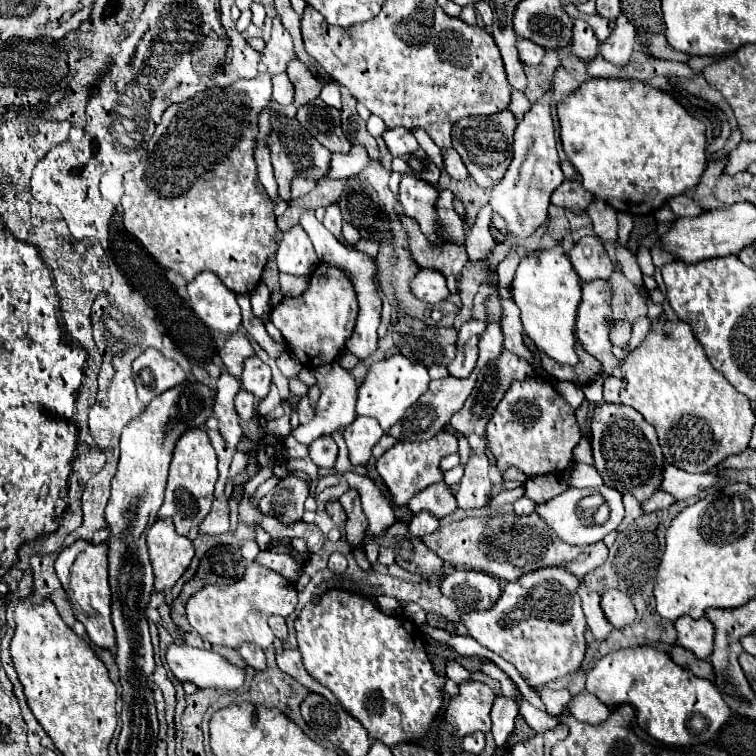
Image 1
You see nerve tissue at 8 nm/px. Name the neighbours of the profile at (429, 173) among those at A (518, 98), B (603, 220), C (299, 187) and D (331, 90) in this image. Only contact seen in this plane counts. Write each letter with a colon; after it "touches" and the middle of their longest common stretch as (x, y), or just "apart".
A: apart
B: apart
C: apart
D: apart

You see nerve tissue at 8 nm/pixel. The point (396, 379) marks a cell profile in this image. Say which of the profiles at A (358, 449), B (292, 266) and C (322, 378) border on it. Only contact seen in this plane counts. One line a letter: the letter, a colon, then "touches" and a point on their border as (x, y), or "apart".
A: touches (375, 419)
B: apart
C: touches (356, 400)

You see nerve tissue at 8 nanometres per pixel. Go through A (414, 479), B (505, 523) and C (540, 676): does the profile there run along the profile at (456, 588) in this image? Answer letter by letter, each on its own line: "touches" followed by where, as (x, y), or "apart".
A: apart
B: touches (481, 571)
C: touches (491, 606)

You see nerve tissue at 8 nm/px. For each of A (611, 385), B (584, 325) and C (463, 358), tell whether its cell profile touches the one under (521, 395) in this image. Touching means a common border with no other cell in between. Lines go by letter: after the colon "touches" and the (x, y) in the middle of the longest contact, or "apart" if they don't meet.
A: apart
B: apart
C: apart

